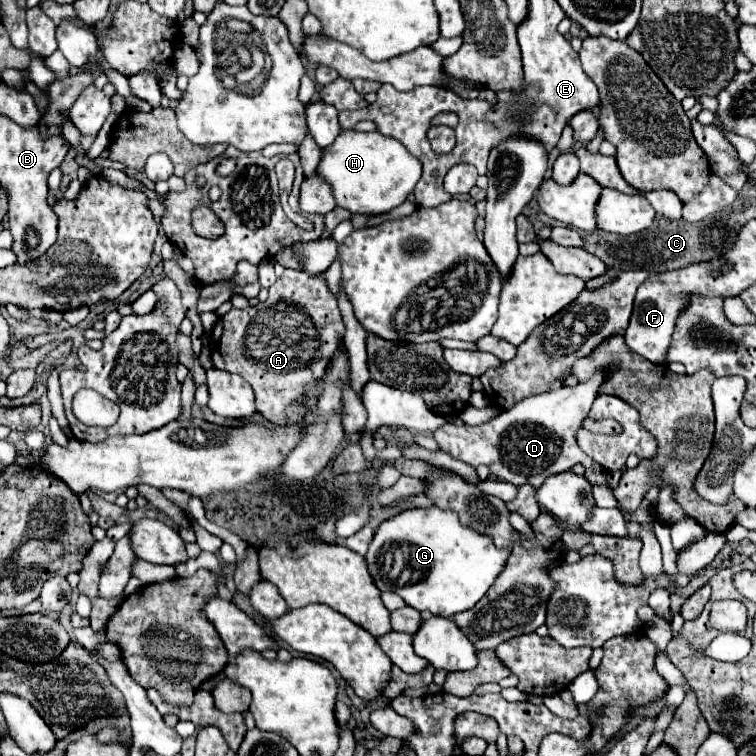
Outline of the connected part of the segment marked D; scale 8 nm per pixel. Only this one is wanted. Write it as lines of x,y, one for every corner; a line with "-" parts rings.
605,367
595,371
585,383
579,383
575,387
561,387
557,391
547,391
523,399
513,409
501,411
491,421
477,427
457,427
453,423
445,423
445,427
439,427
433,437
439,449
449,453
451,457
471,467
487,465
497,479
513,485
529,483
537,489
547,477
563,473
575,463
585,465
585,477
591,483
605,485
605,471
579,449
575,435
581,427
583,417
589,413
591,403
599,395
599,387
615,369
617,367

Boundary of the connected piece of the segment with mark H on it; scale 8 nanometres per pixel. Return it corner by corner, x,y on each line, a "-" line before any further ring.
343,131
329,149
323,149
317,171
333,187
337,205
353,215
381,215
399,207
421,179
419,159
397,139
385,137
379,131

